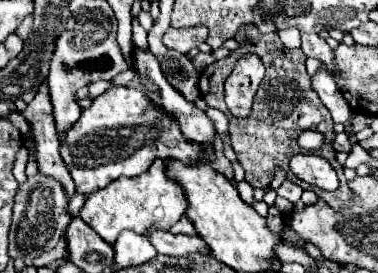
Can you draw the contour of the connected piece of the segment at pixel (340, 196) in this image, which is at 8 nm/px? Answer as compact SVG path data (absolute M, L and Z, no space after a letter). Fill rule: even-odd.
M255 24L241 26L237 30L235 38L237 40L253 38L253 44L245 44L245 46L237 48L235 52L231 52L231 56L227 56L225 60L217 60L215 64L207 66L201 72L199 90L201 90L201 96L203 96L203 100L205 100L205 104L209 108L217 108L229 118L229 136L231 136L231 144L233 144L233 150L237 154L237 160L245 170L245 182L249 182L253 188L267 188L271 178L275 176L275 168L283 168L285 172L289 172L289 168L287 168L289 158L285 158L285 150L287 152L291 150L293 154L305 152L297 144L297 138L299 138L299 134L303 130L315 130L315 132L321 132L325 136L323 146L319 150L315 150L315 154L325 158L339 176L339 188L337 190L333 190L333 192L315 190L315 194L319 198L323 198L325 202L329 202L329 206L333 206L333 208L341 208L345 204L351 204L353 194L347 188L347 180L343 176L343 166L337 164L335 150L331 148L331 140L335 138L333 120L331 120L329 110L321 104L319 96L311 88L311 76L305 72L305 54L303 54L303 50L301 48L295 48L295 50L285 48L275 32L273 34L263 34L263 32L257 30ZM245 54L255 54L255 56L261 58L261 62L265 66L265 76L263 76L263 80L259 84L257 96L253 100L251 114L247 118L235 118L229 112L229 108L227 108L227 104L223 100L221 80L227 80L227 76L231 74L229 70L233 70L235 62L239 58L243 58Z

